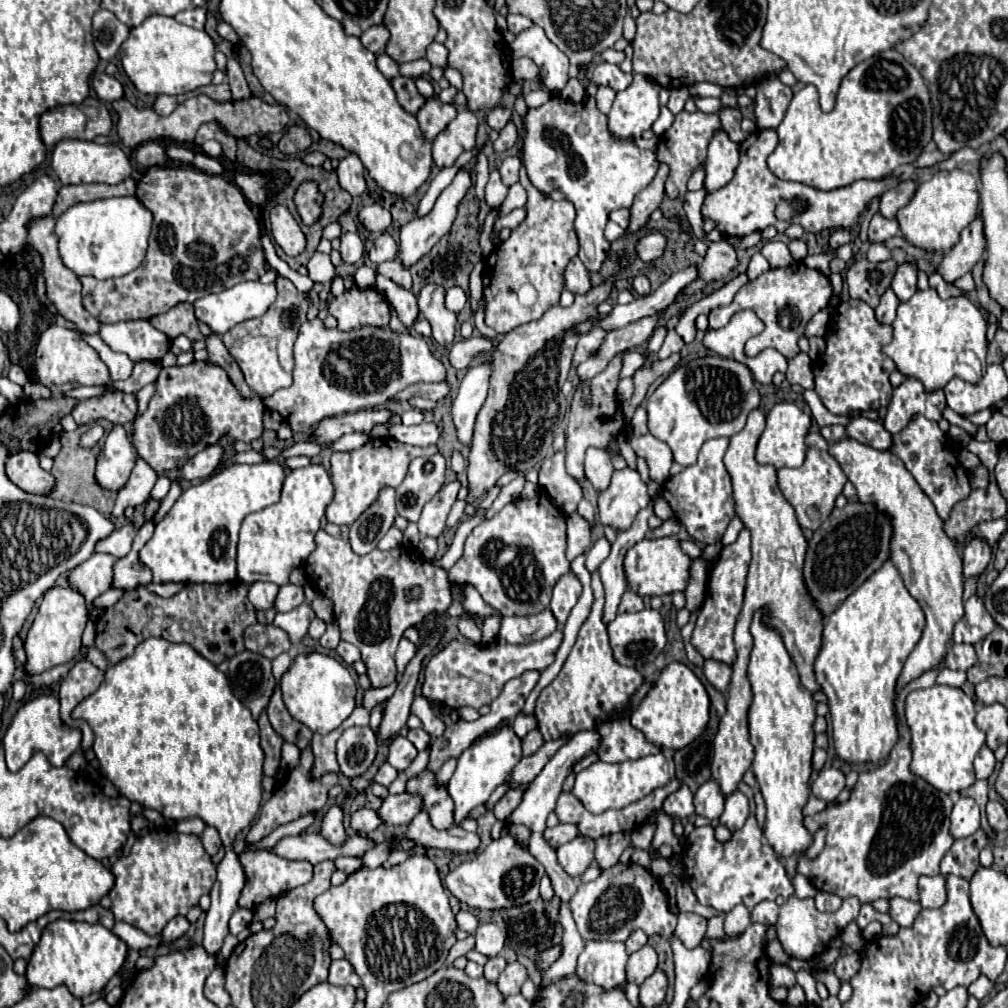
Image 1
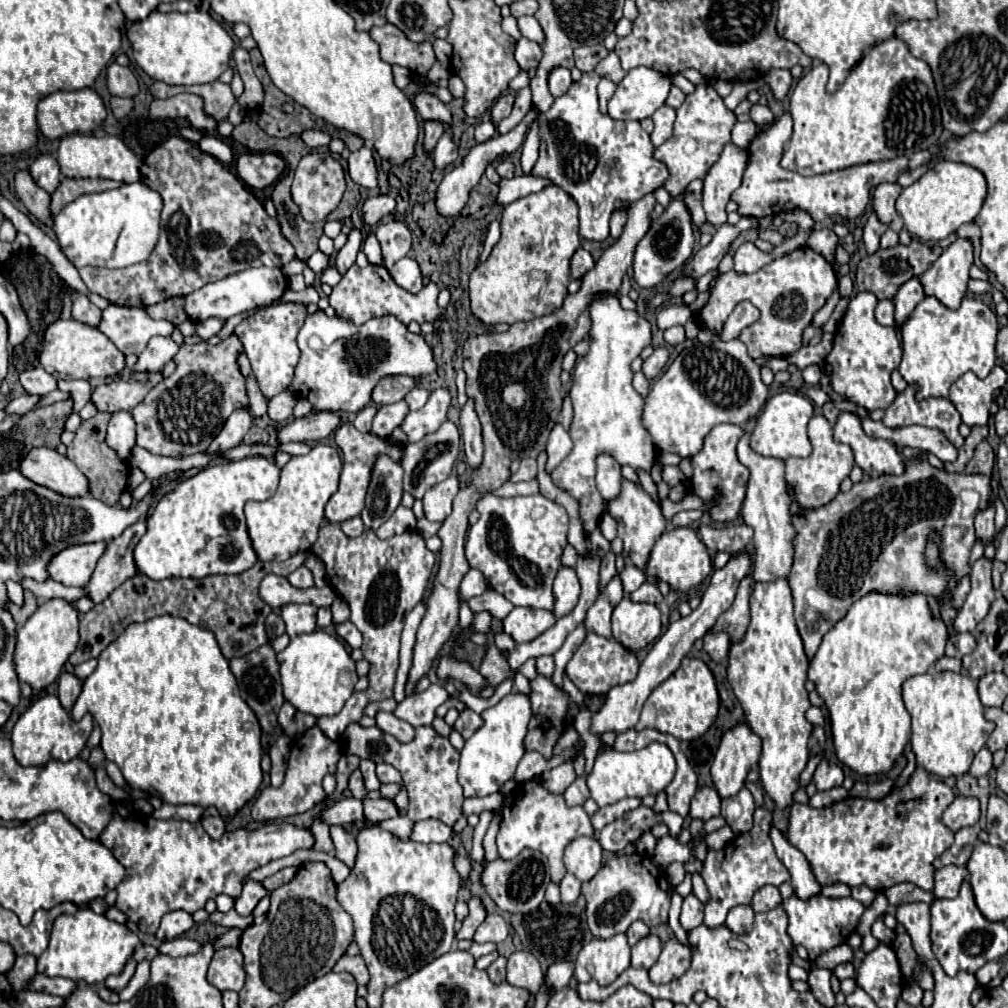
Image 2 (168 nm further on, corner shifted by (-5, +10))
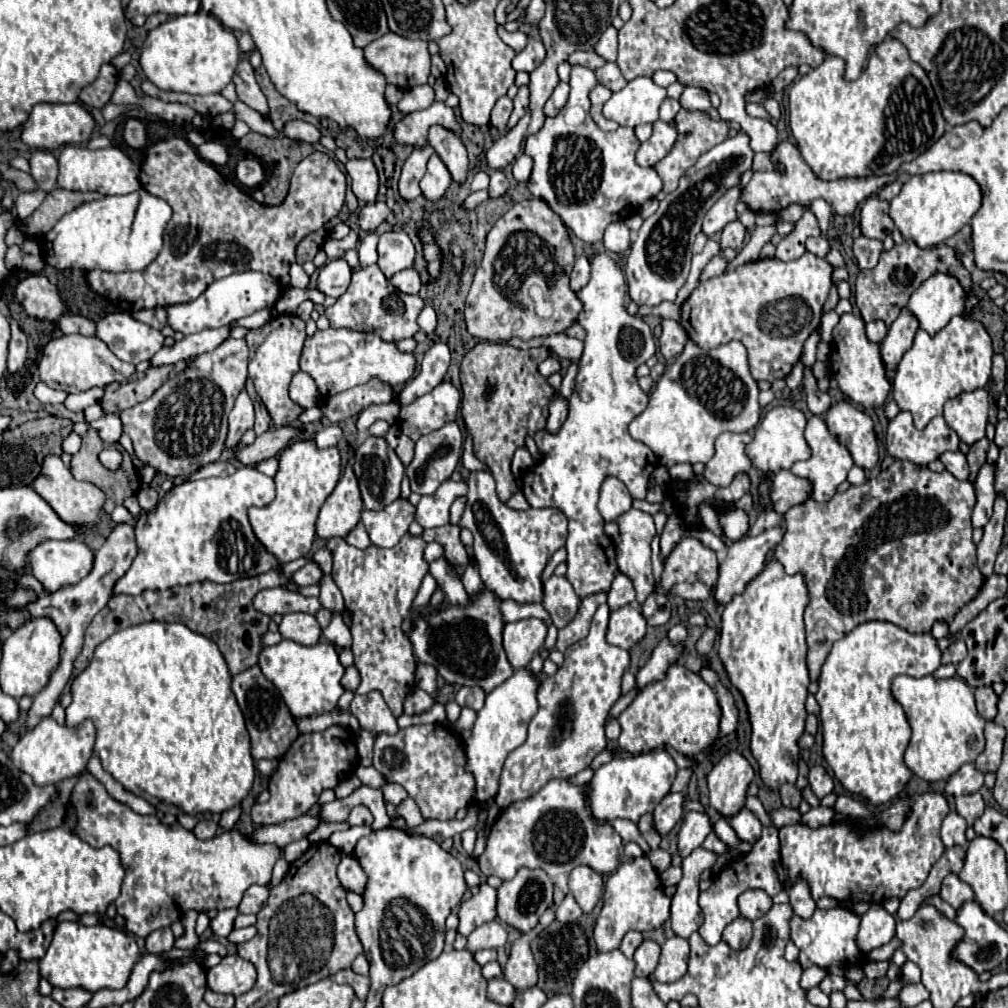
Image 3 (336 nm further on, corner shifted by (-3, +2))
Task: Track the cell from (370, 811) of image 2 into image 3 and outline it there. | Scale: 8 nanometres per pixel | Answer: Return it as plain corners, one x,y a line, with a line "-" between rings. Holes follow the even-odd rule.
359,805
359,807
353,807
349,819
347,819
351,825
371,825
373,823
373,815
367,807

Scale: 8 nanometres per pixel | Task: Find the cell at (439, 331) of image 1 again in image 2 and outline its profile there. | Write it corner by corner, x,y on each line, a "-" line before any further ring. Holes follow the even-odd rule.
353,265
343,275
339,285
333,287
333,293
329,295
329,305
335,309
335,313
339,317
343,317
355,325
369,321
371,315
373,317
395,315
403,325
409,325
411,321
417,321
421,325
421,317
425,321
435,321
445,313
445,309
437,307
437,295
439,295
439,287
435,283
427,283
421,289
421,293
409,293
393,281
393,277
389,275
389,271
383,265
367,265
363,269

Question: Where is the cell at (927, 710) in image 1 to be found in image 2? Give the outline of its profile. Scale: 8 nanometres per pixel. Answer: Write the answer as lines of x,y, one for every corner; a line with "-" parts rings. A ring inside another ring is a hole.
929,671
913,675
903,683
903,701
913,719
911,749
917,765
937,777
967,773
973,757
985,747
993,723
985,721
977,683
965,673

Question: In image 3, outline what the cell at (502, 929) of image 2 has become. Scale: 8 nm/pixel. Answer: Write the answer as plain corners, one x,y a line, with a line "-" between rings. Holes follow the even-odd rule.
489,921
477,927
467,937
467,951
475,953
481,949
497,949
503,947
507,942
507,931
499,921

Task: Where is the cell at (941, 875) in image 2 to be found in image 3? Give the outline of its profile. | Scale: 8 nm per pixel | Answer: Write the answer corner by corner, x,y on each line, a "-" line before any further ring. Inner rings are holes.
951,873
951,875
947,875
947,877
943,879
939,897
941,897
943,901
947,901
951,907
959,909
961,903
973,899
973,889
971,889
967,883
963,883
955,873

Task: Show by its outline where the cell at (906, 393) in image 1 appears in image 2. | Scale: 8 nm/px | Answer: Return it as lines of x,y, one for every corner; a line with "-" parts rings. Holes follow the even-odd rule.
907,387
885,411
883,423
891,429
909,427
909,425
923,425
943,431
943,435
955,445
963,445
963,437
959,435
961,417
957,409
949,403
949,399
915,399
915,389

